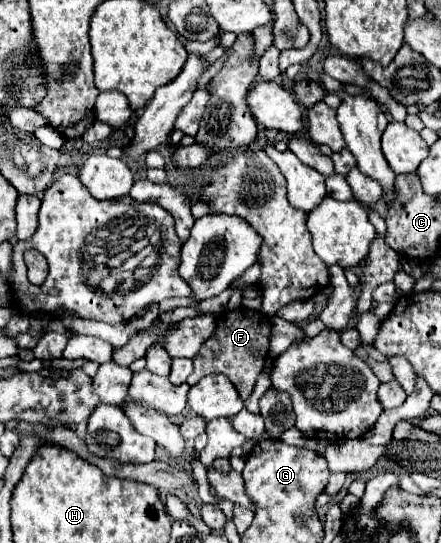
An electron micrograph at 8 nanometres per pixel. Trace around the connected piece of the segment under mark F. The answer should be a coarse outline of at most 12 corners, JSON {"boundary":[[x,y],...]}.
{"boundary":[[221,313],[187,383],[225,373],[245,401],[269,357],[271,317]]}

